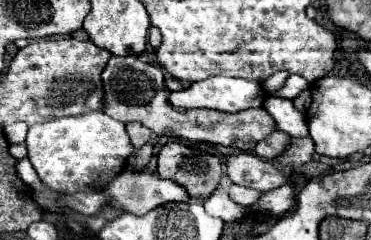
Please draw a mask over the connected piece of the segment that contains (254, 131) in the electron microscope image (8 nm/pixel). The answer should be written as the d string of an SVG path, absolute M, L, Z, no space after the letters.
M112 55L106 69L102 71L102 81L104 81L104 113L122 123L138 121L156 135L174 135L192 143L206 141L218 145L234 145L242 151L252 153L258 141L276 131L276 125L264 107L246 109L236 115L214 109L174 111L174 107L170 107L168 101L170 91L164 87L162 69L158 65L142 61L142 57L138 55L126 55L126 57Z

